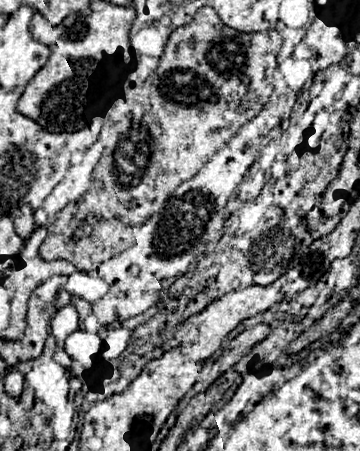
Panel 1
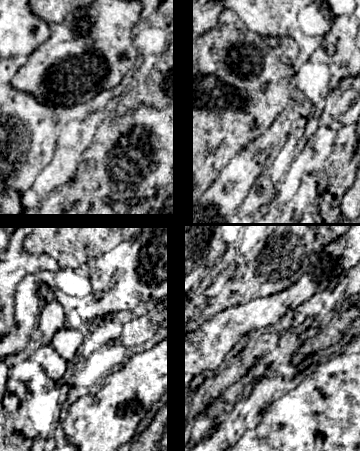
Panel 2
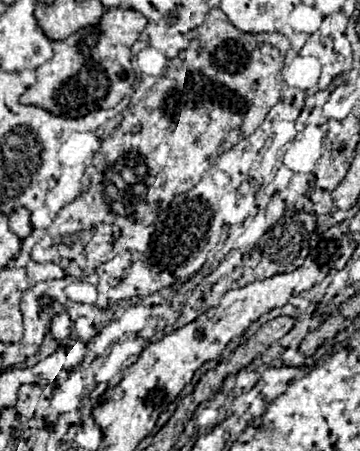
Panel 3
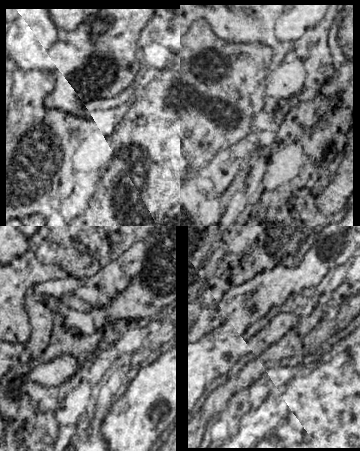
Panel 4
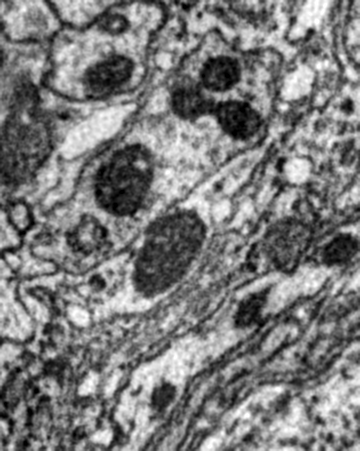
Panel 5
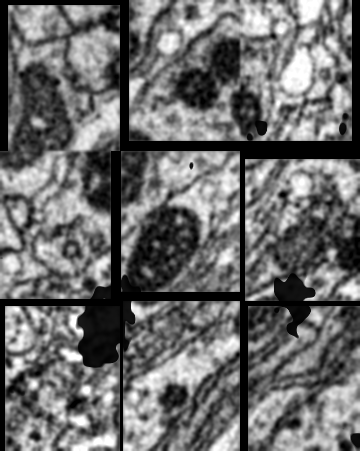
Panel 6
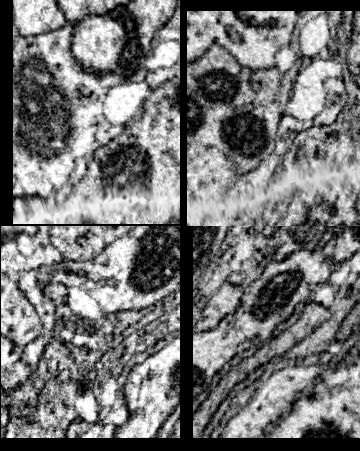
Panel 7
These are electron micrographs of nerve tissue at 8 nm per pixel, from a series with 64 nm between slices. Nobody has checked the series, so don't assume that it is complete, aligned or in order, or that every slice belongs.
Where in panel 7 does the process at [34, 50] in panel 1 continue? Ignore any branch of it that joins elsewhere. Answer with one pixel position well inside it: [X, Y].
[35, 11]

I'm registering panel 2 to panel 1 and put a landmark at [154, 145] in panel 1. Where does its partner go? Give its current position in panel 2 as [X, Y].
[157, 140]

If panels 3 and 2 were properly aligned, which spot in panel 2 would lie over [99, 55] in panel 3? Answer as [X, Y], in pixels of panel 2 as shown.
[100, 35]

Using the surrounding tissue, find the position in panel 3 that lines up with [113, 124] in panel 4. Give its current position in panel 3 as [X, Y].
[110, 133]

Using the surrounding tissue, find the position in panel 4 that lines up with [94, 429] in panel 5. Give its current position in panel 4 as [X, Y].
[88, 437]

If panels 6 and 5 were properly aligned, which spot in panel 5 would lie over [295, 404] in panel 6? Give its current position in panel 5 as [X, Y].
[284, 402]

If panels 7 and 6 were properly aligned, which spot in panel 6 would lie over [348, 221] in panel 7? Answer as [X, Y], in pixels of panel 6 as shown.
[344, 222]

